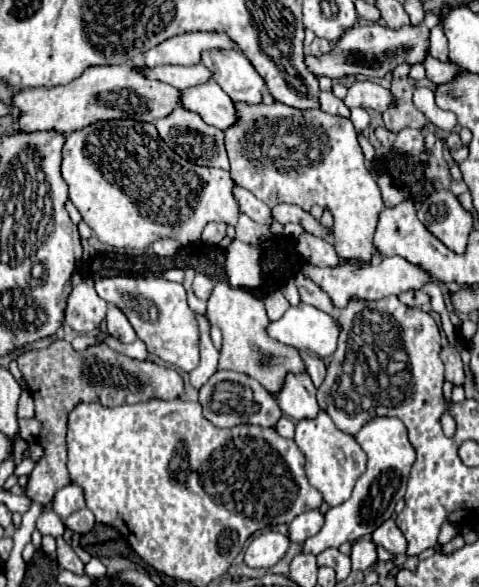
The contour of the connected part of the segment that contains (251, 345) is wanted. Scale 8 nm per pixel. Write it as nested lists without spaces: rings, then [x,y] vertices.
[[[216,280],[212,288],[212,296],[206,302],[206,316],[212,326],[220,328],[224,338],[218,370],[244,372],[256,378],[270,394],[274,394],[280,388],[286,372],[304,370],[304,362],[300,360],[298,350],[284,344],[278,346],[278,342],[266,334],[266,326],[270,320],[268,320],[264,302],[258,296],[254,296],[250,290],[232,288],[224,280]]]

